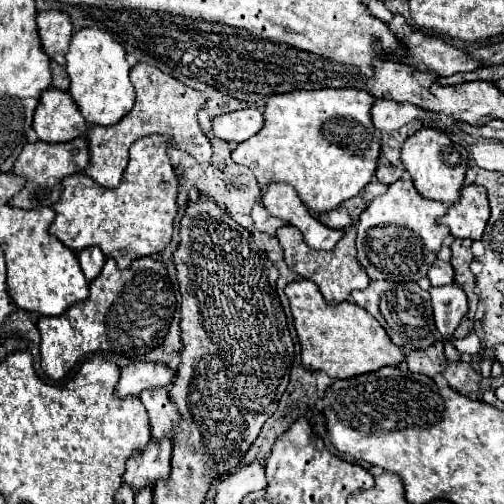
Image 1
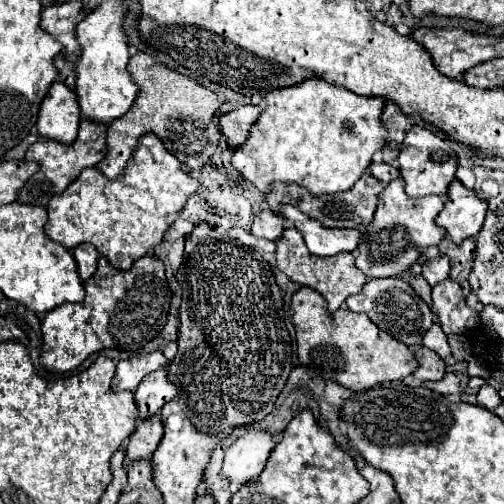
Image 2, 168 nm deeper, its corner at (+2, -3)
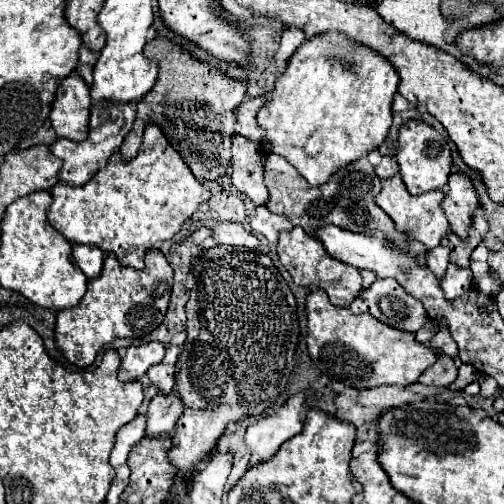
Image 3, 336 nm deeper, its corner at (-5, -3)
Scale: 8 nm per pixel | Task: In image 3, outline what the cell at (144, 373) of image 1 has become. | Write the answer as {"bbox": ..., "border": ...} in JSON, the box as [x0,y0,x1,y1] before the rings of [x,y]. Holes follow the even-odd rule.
{"bbox":[118,342,164,382],"border":[[[146,342],[140,346],[128,346],[126,356],[122,358],[118,378],[122,382],[138,380],[146,374],[152,364],[158,364],[164,358],[164,344],[162,342]]]}

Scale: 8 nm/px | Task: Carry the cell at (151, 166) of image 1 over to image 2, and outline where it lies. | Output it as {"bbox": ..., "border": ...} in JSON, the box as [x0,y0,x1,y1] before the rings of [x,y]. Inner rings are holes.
{"bbox":[45,134,199,270],"border":[[[147,134],[137,144],[117,180],[111,182],[97,168],[87,168],[63,194],[53,196],[47,206],[49,220],[45,224],[45,234],[67,250],[89,242],[111,266],[129,270],[137,258],[151,252],[151,248],[163,240],[169,220],[185,206],[187,196],[197,188],[199,182],[181,168],[181,162],[163,142]]]}

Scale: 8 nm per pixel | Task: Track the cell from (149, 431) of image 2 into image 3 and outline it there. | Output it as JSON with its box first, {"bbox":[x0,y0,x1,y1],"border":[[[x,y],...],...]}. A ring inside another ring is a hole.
{"bbox":[146,392,184,436],"border":[[[158,392],[148,404],[148,428],[146,434],[150,436],[170,436],[180,414],[184,410],[184,402],[178,394]]]}

